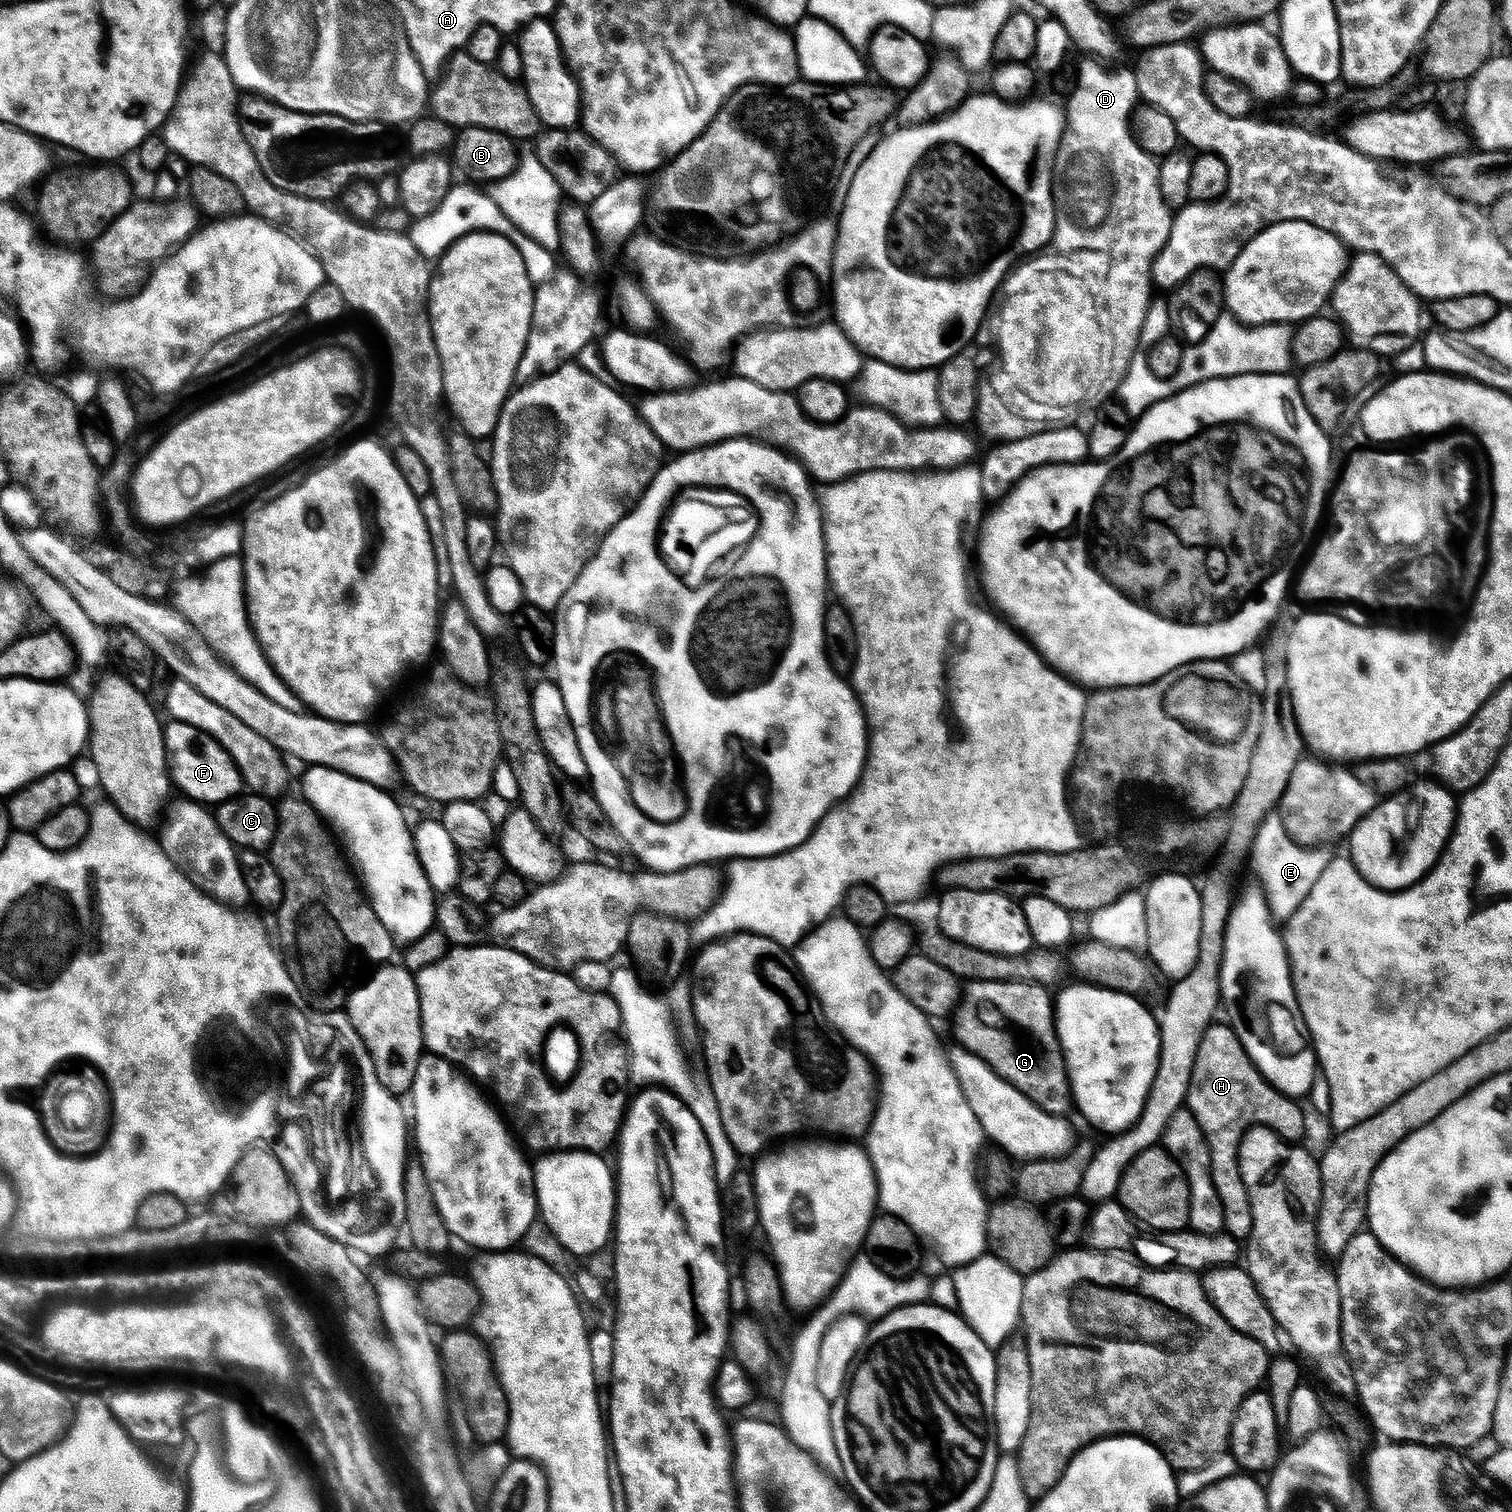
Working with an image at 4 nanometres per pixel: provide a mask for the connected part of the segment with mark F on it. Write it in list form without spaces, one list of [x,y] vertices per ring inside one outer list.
[[[172,720],[164,729],[164,744],[168,748],[168,766],[172,783],[185,797],[205,806],[219,806],[245,791],[238,766],[226,754],[213,736],[181,720]]]

